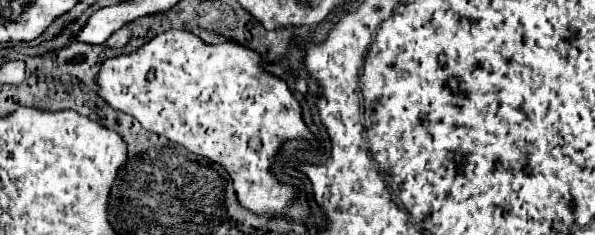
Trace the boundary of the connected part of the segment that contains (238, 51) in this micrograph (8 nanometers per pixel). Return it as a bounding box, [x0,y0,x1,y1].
[96,29,318,219]

